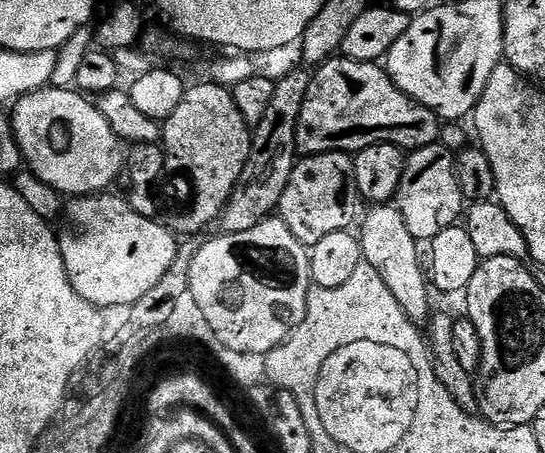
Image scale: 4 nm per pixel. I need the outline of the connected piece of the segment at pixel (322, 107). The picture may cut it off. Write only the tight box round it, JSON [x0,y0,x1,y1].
[296,56,440,156]

